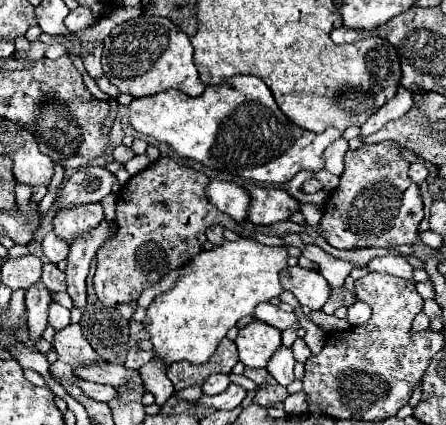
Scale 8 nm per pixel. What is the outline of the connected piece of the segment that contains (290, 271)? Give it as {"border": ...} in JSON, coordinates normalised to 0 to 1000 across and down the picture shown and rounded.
{"border":[[[646,626],[628,640],[628,668],[637,682],[655,687],[682,725],[695,729],[722,729],[740,701],[740,668],[709,635]]]}

